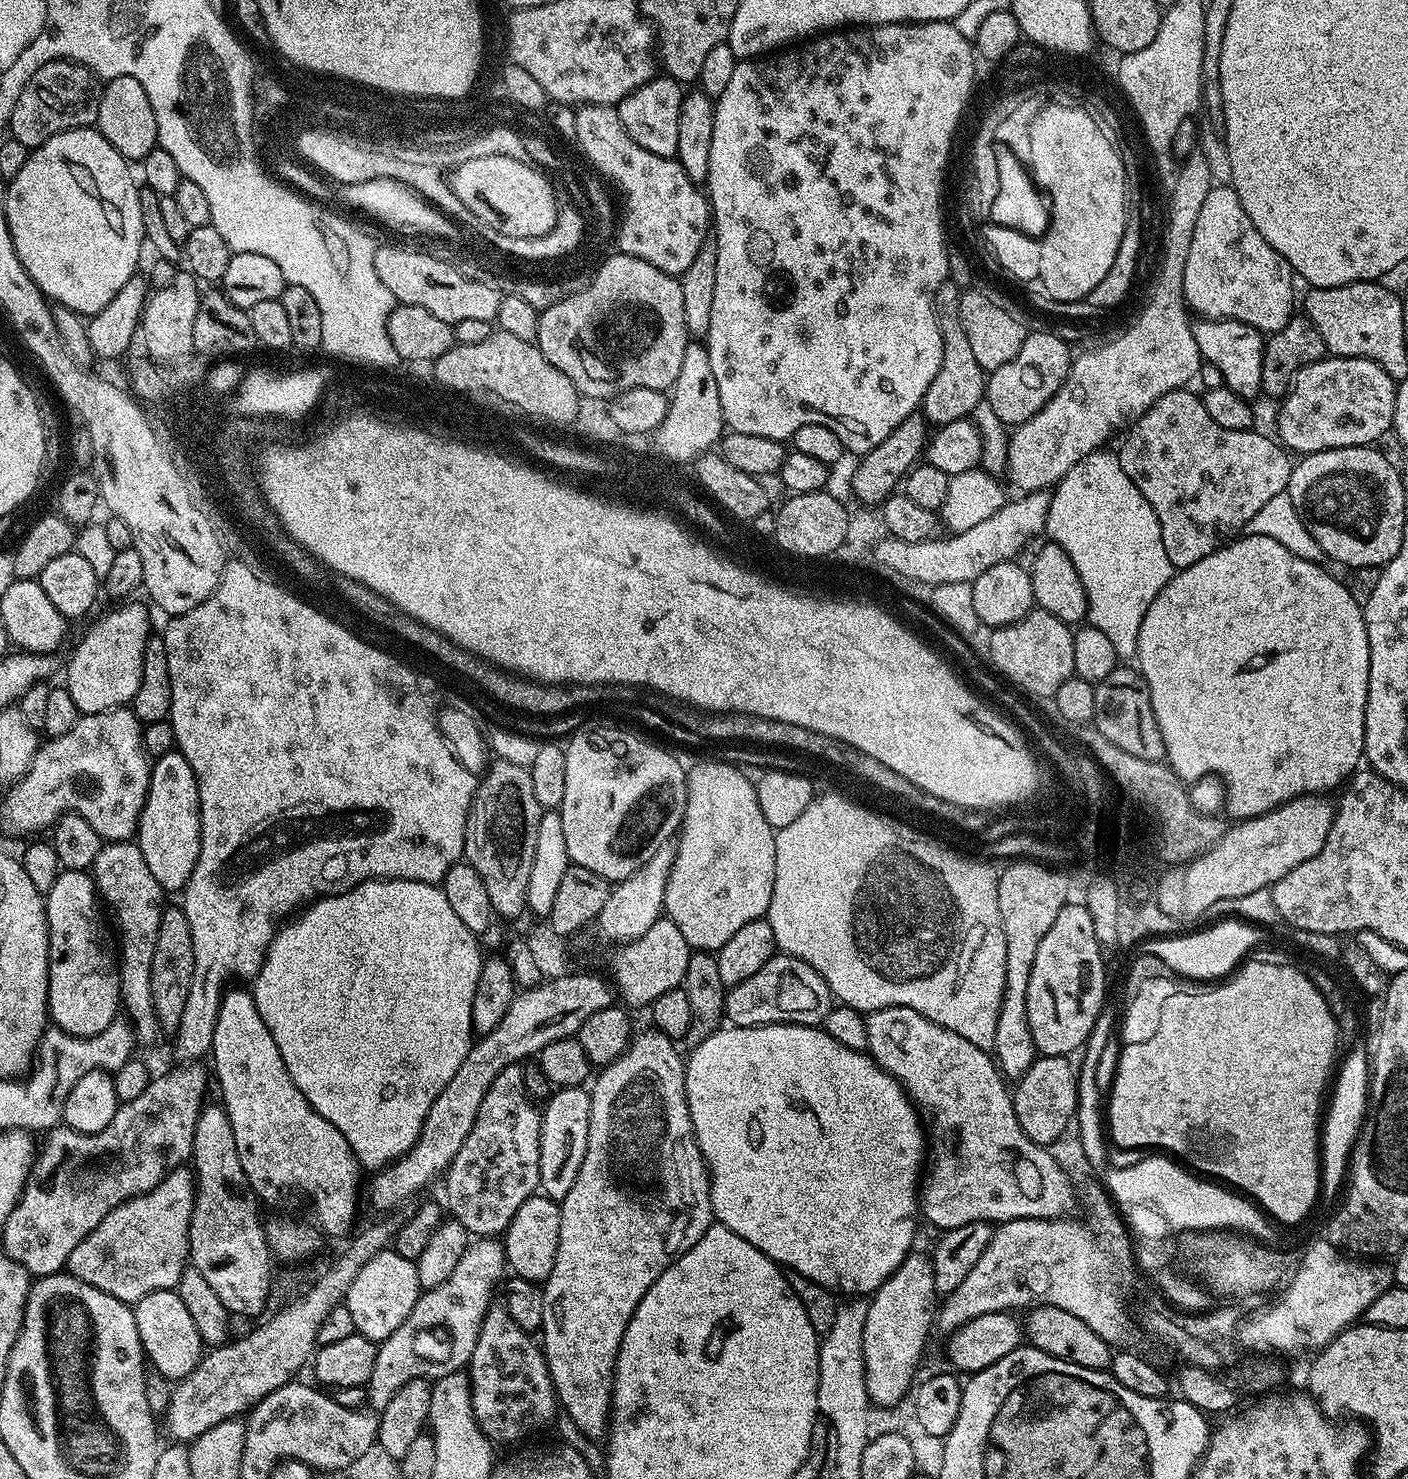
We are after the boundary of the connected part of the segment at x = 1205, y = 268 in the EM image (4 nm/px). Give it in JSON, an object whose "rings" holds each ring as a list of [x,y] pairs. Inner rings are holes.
{"rings":[[[1228,184],[1213,185],[1202,202],[1197,225],[1194,226],[1194,239],[1183,270],[1183,292],[1189,309],[1205,319],[1238,320],[1265,334],[1271,334],[1286,326],[1286,322],[1295,313],[1294,282],[1296,280],[1291,266],[1258,234],[1250,216],[1242,208],[1237,192]]]}

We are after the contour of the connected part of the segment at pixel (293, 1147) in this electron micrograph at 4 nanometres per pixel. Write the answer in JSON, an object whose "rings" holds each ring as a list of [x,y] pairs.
{"rings":[[[240,988],[233,992],[232,989],[225,991],[214,1026],[211,1060],[215,1083],[216,1080],[220,1083],[219,1099],[228,1111],[230,1126],[234,1130],[234,1146],[238,1146],[238,1158],[253,1193],[261,1201],[264,1199],[268,1204],[276,1204],[287,1192],[301,1192],[312,1203],[312,1212],[317,1220],[315,1223],[325,1237],[347,1237],[357,1227],[356,1211],[360,1208],[362,1175],[360,1163],[354,1150],[350,1150],[350,1142],[346,1142],[346,1138],[342,1138],[337,1128],[322,1118],[322,1114],[315,1112],[310,1102],[306,1102],[302,1090],[294,1086],[290,1070],[286,1070],[286,1062],[282,1062],[278,1042],[274,1042],[266,1022],[262,1022],[262,1014],[258,1014],[251,991],[244,989],[243,992]]]}

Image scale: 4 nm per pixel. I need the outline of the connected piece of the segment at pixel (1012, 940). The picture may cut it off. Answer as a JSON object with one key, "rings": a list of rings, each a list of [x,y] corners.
{"rings":[[[1017,859],[1009,863],[1005,872],[997,875],[998,882],[998,914],[1002,914],[1002,934],[1006,934],[1006,982],[1002,1006],[998,1010],[998,1030],[994,1034],[992,1048],[997,1065],[1008,1078],[1019,1078],[1038,1056],[1034,1046],[1034,1038],[1030,1034],[1030,1022],[1026,1018],[1026,986],[1030,986],[1030,970],[1034,970],[1034,954],[1038,954],[1038,945],[1046,938],[1046,930],[1054,926],[1054,918],[1069,903],[1068,880],[1055,867],[1034,860]]]}

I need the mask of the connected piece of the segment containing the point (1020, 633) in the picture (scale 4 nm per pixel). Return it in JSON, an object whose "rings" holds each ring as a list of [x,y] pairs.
{"rings":[[[1033,610],[1027,612],[1021,620],[1013,624],[1007,624],[1001,628],[992,629],[990,646],[986,653],[987,659],[992,659],[992,664],[1012,684],[1017,684],[1024,692],[1032,696],[1055,697],[1058,686],[1066,682],[1074,675],[1074,638],[1073,629],[1064,624],[1054,614]]]}

